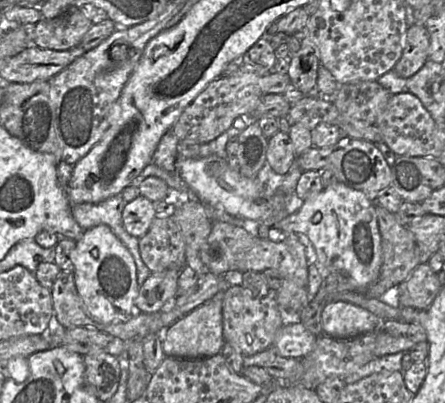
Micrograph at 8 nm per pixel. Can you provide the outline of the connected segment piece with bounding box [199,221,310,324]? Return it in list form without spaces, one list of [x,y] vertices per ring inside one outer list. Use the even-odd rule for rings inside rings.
[[[214,221],[209,236],[199,250],[199,257],[210,273],[224,275],[227,272],[263,272],[274,269],[283,278],[281,287],[273,292],[284,324],[300,322],[300,311],[310,302],[308,292],[309,264],[306,248],[297,234],[289,234],[281,241],[271,241],[253,236],[245,229],[227,222]]]

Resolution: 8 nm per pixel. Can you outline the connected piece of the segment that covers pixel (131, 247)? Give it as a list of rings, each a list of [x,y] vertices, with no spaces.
[[[120,194],[99,203],[80,203],[72,206],[72,214],[78,225],[88,230],[98,225],[107,225],[132,255],[137,271],[137,284],[143,285],[152,274],[143,262],[139,251],[139,239],[127,233],[123,226],[122,212],[125,202]]]

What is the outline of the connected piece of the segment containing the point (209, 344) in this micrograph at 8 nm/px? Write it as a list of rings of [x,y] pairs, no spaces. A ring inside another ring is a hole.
[[[223,291],[169,326],[161,335],[163,352],[168,358],[197,359],[220,354],[225,340],[223,337],[222,304]]]

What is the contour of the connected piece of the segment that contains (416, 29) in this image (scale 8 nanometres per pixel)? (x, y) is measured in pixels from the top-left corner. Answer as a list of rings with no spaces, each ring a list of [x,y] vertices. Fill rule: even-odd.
[[[413,24],[408,27],[401,58],[394,71],[402,78],[417,73],[428,60],[429,33],[425,25]]]

